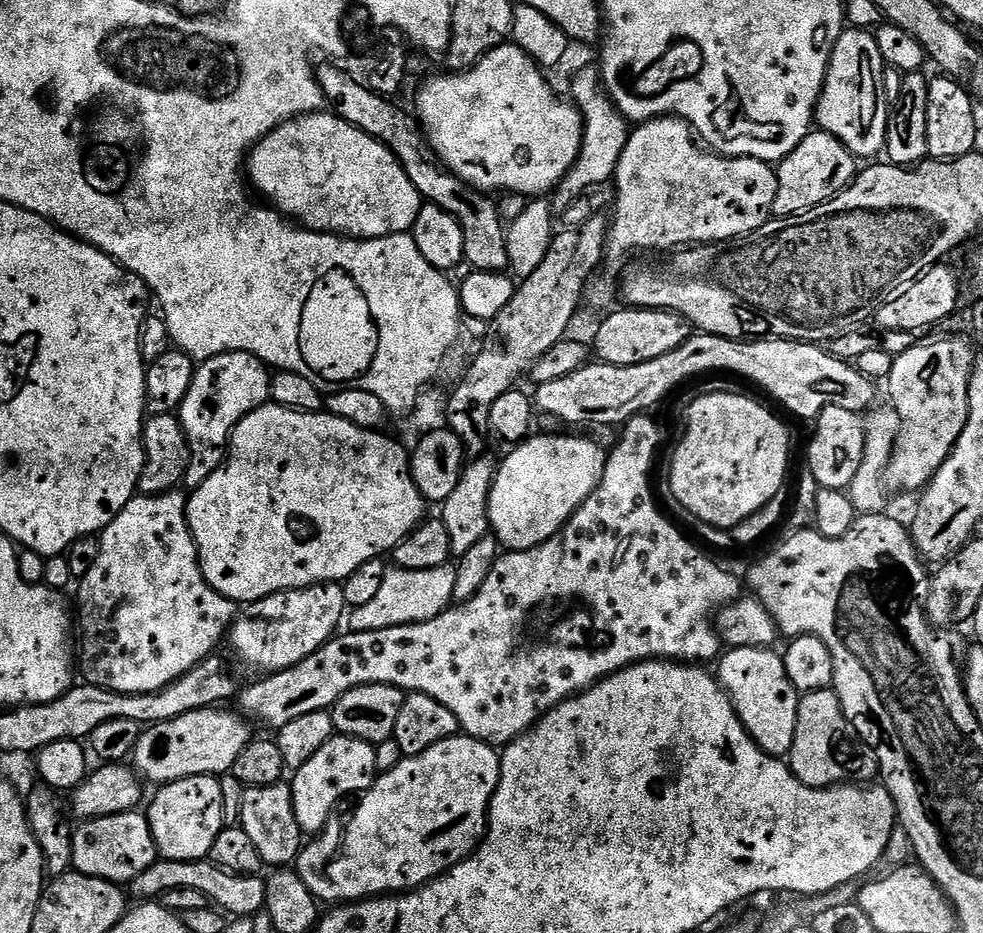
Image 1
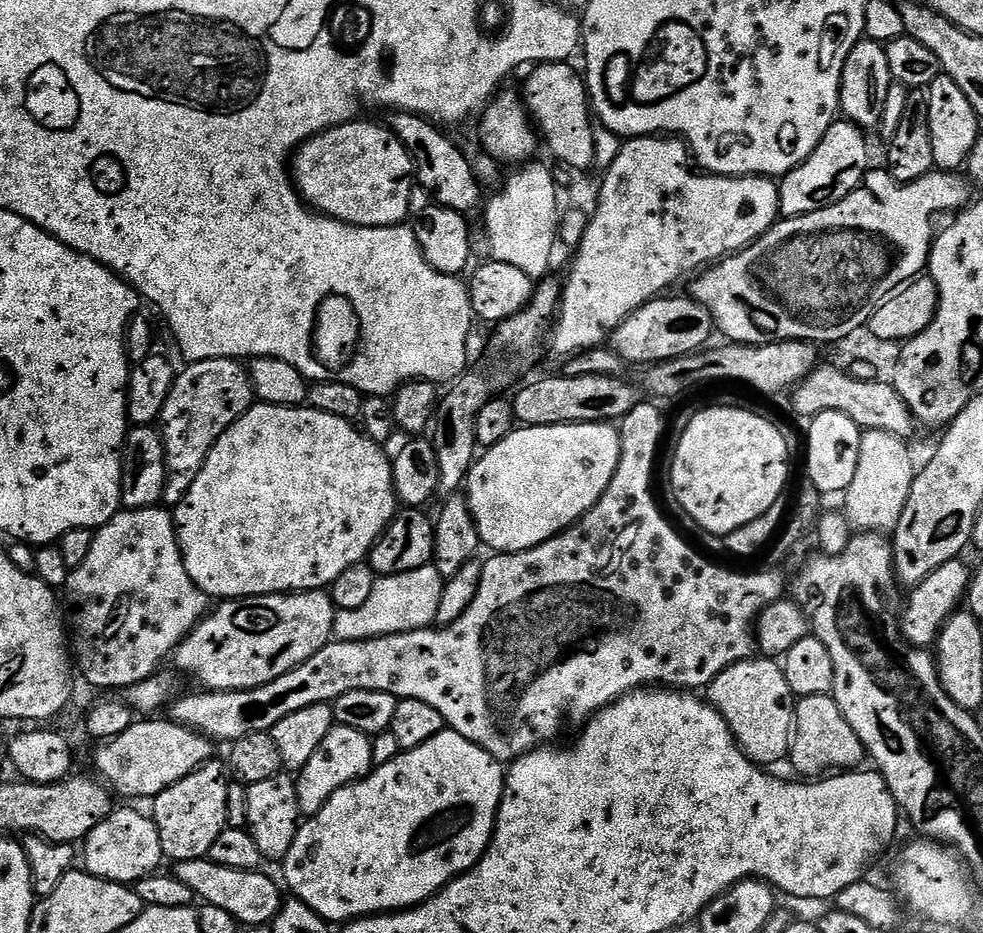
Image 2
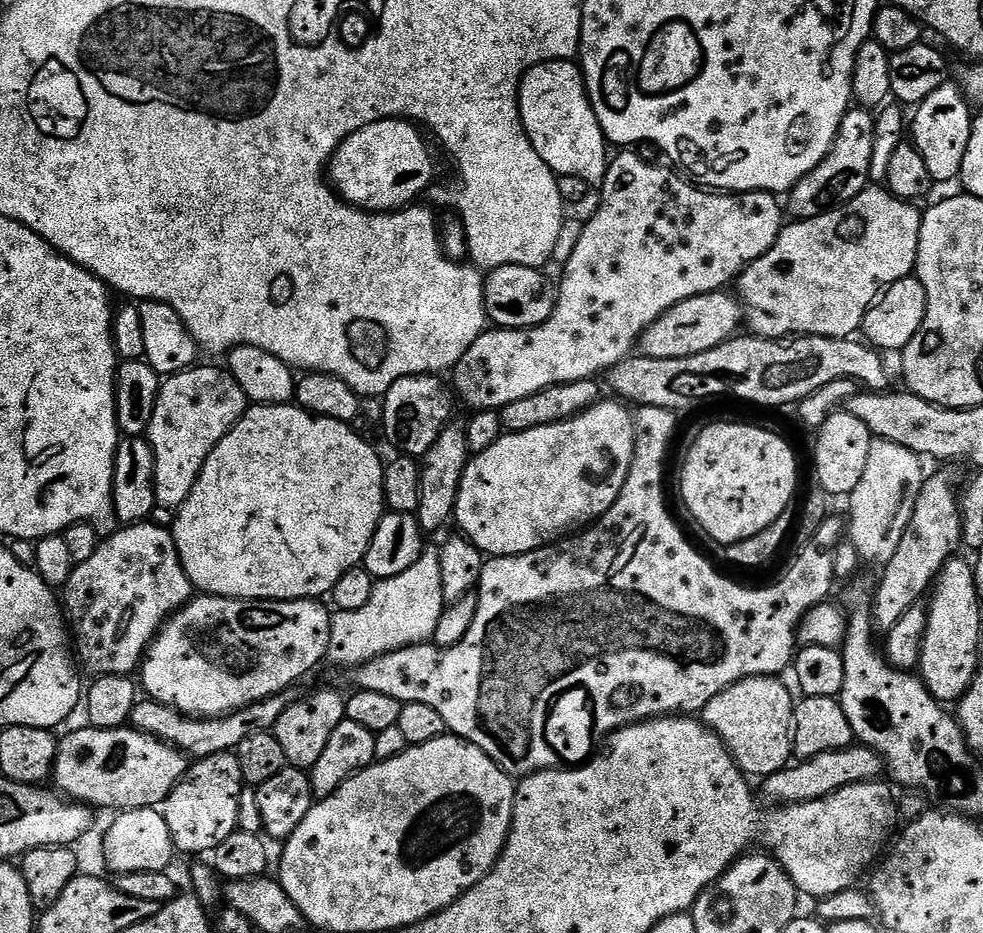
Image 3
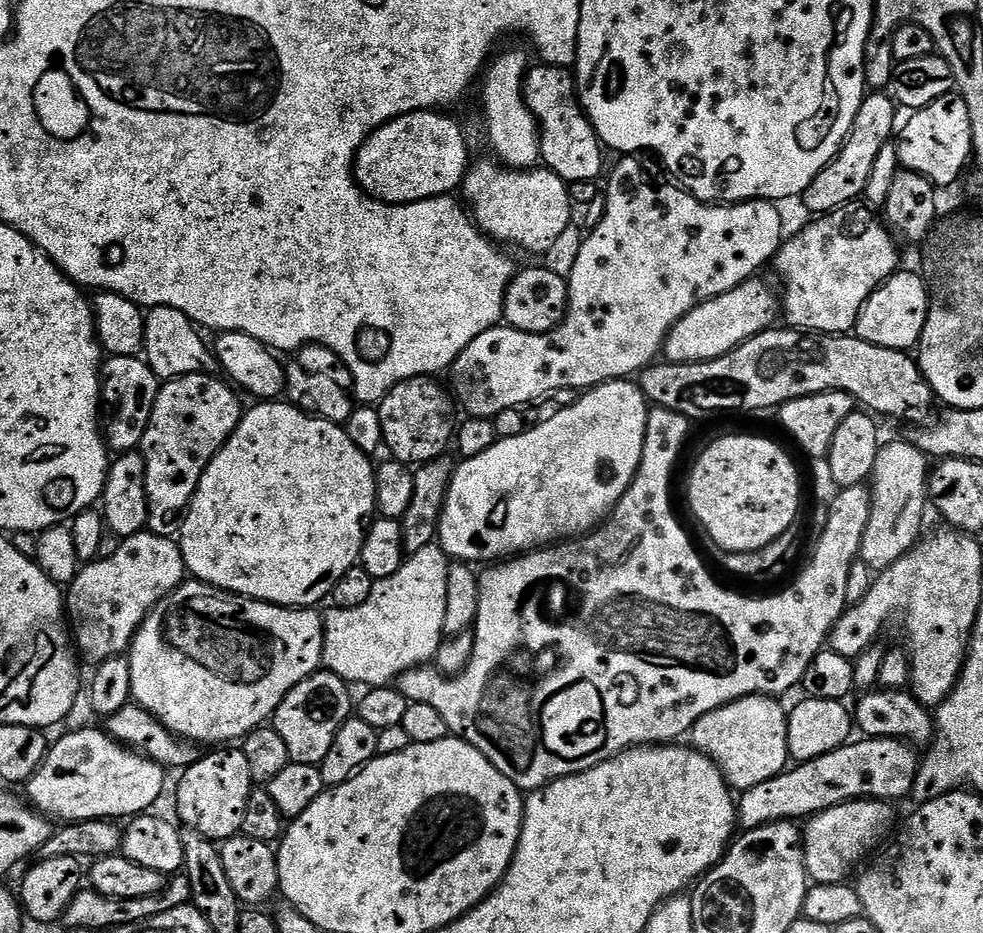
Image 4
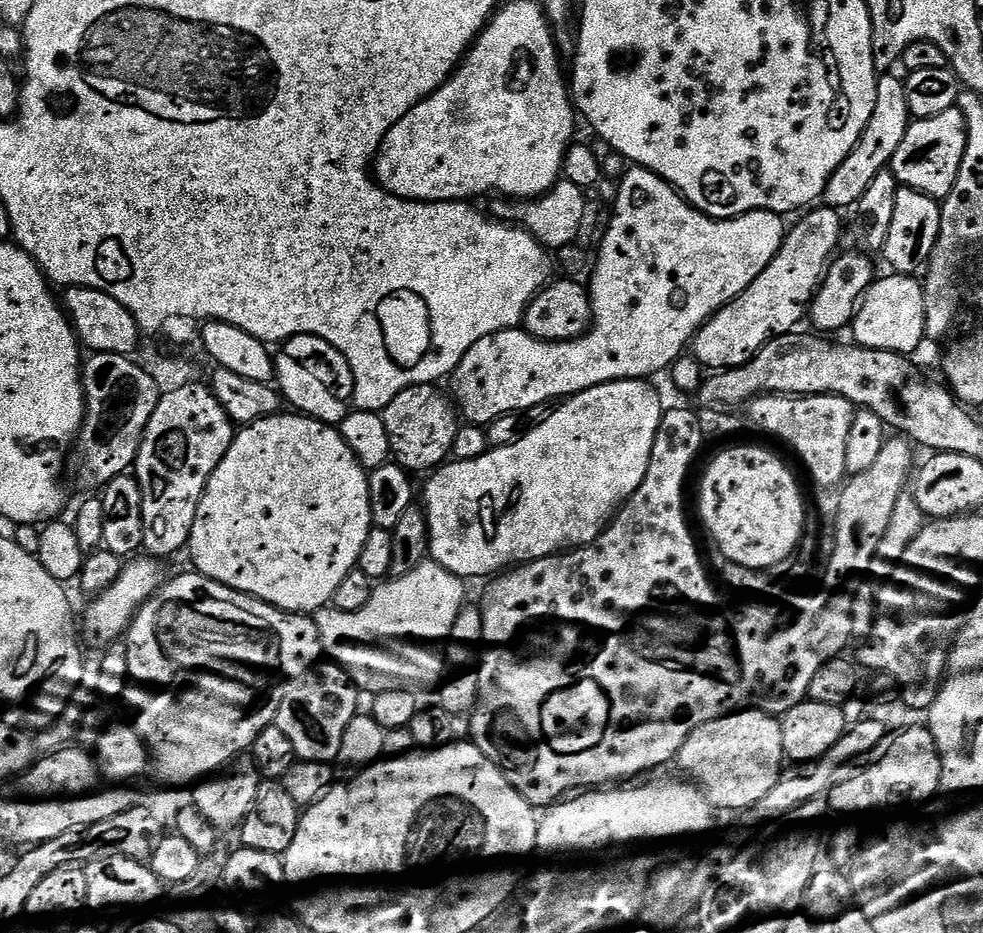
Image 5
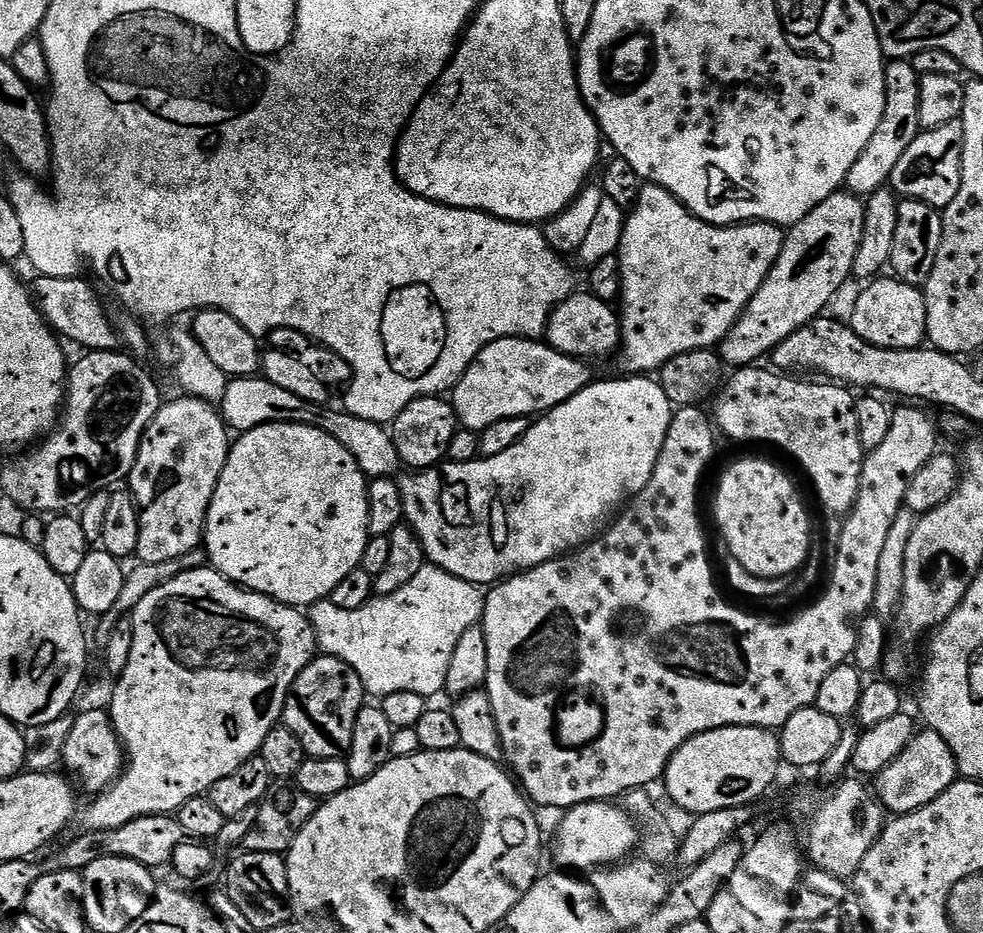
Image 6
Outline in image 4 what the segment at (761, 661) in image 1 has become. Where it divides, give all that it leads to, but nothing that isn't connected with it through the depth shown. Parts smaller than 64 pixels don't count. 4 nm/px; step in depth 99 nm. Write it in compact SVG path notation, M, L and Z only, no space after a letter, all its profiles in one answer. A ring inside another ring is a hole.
M747 696L738 698L729 704L723 704L718 710L710 710L710 714L702 714L690 733L691 747L703 756L709 756L720 768L724 781L733 790L743 790L758 786L758 782L766 782L779 776L789 767L788 755L788 712L780 705L779 699L771 696Z

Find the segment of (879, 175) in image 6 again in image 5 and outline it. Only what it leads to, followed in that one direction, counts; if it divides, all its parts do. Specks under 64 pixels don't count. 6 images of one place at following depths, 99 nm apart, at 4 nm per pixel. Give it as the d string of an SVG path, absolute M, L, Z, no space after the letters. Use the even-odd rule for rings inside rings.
M884 74L876 82L876 101L874 102L874 114L870 114L870 122L866 130L860 136L860 143L854 146L852 153L834 170L834 174L828 179L822 197L827 207L837 210L845 210L851 206L859 205L862 194L866 194L866 186L878 178L881 170L891 165L898 146L902 146L902 138L906 138L906 130L910 123L908 111L908 99L904 89L904 80L901 77Z

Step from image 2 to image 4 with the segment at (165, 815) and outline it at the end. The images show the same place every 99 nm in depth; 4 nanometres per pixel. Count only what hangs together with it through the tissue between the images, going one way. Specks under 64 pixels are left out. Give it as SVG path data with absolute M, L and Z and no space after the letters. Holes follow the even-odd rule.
M220 746L209 752L212 752L209 756L201 755L189 768L186 768L182 784L178 788L177 814L179 823L184 828L192 828L213 842L223 842L229 840L231 836L241 835L242 818L246 818L246 802L250 802L254 781L243 747Z

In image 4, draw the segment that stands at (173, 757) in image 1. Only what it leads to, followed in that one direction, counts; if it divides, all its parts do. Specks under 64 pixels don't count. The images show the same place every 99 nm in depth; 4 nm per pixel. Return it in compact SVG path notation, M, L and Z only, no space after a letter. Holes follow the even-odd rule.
M89 726L80 731L65 731L60 741L53 743L48 754L36 771L26 782L28 796L26 800L37 812L59 822L75 822L87 820L119 821L123 818L135 818L145 815L149 808L158 802L162 794L164 767L156 764L148 756L142 756L130 748L113 740L107 731Z

